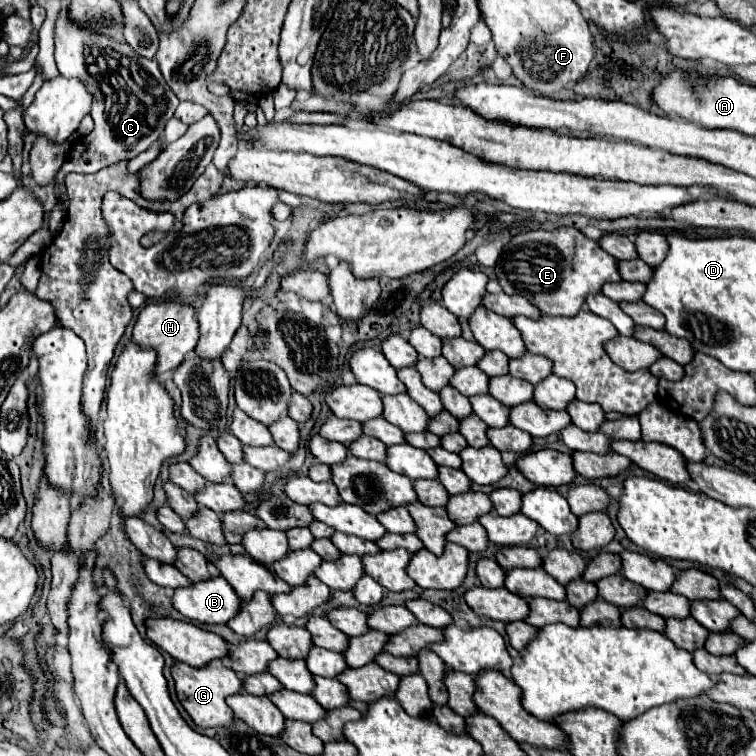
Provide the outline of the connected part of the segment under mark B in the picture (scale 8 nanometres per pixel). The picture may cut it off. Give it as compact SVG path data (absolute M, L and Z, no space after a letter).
M222 576L174 590L172 604L180 614L200 624L228 624L242 608L240 596Z

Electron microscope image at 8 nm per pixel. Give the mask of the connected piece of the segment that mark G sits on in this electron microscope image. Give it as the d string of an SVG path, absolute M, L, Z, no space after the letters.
M214 660L214 664L208 664L206 668L198 670L184 662L176 662L172 666L172 678L176 682L176 694L180 704L190 714L190 718L198 728L218 728L218 726L228 728L230 724L234 724L234 714L232 708L226 704L226 696L238 694L242 690L242 680L232 668L224 666L222 660Z

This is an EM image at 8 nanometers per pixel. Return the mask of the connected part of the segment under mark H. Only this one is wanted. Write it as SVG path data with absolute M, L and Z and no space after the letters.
M150 302L140 310L140 316L134 324L132 342L140 348L152 348L158 354L154 374L162 374L168 370L174 370L182 364L184 356L196 348L198 342L198 320L196 310L188 304L178 302Z

